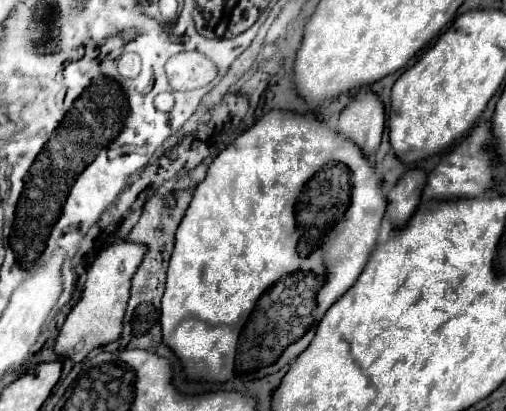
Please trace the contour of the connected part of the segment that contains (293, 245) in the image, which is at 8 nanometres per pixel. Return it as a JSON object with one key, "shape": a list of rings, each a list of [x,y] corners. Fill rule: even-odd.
{"shape":[[[271,111],[251,129],[241,133],[225,151],[217,155],[205,181],[197,185],[193,201],[177,229],[177,241],[167,269],[165,293],[161,299],[161,333],[163,343],[183,363],[185,375],[191,379],[217,383],[231,379],[239,335],[251,307],[255,305],[255,299],[259,299],[276,281],[284,281],[288,275],[310,271],[325,276],[325,283],[316,296],[315,308],[315,319],[322,319],[329,307],[357,281],[359,273],[369,261],[369,255],[375,249],[375,239],[379,237],[385,207],[387,201],[381,193],[381,179],[375,175],[375,165],[365,159],[359,147],[351,145],[313,115],[301,117],[289,111]],[[313,175],[327,179],[327,183],[307,187],[307,181]]]}

